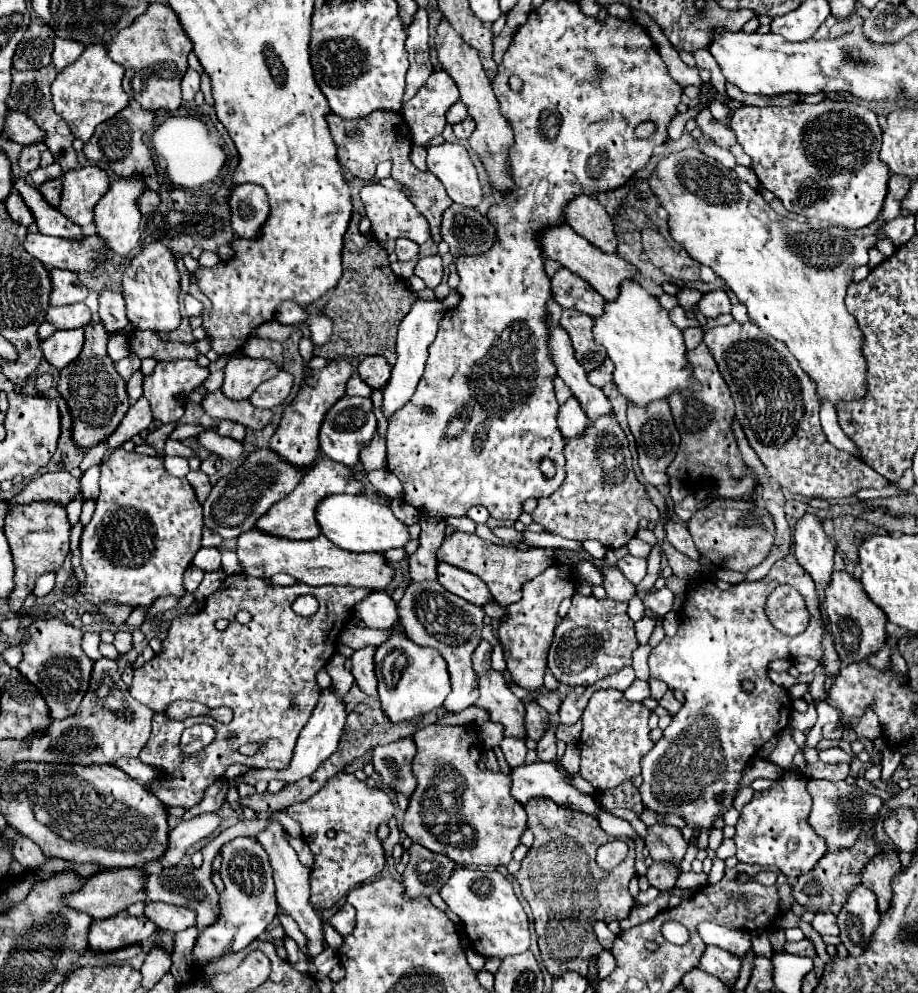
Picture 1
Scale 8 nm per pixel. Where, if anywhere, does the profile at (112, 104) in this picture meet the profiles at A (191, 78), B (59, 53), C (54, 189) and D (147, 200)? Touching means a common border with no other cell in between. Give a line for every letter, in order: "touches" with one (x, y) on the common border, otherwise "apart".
A: apart
B: touches (73, 62)
C: apart
D: apart

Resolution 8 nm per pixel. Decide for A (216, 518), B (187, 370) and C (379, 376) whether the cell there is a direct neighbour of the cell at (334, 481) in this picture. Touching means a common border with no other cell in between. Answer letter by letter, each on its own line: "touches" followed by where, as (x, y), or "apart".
A: touches (283, 498)
B: apart
C: apart

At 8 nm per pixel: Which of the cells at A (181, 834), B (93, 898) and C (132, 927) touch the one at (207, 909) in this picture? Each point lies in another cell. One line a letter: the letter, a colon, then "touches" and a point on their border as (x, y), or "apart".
A: touches (166, 866)
B: touches (143, 885)
C: apart

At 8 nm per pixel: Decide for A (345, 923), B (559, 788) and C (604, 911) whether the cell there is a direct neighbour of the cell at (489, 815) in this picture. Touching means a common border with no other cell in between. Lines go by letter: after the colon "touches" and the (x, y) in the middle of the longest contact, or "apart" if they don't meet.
A: apart
B: touches (512, 795)
C: touches (526, 818)

